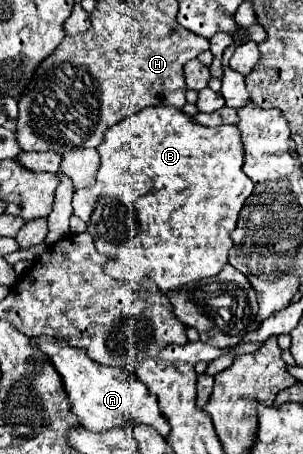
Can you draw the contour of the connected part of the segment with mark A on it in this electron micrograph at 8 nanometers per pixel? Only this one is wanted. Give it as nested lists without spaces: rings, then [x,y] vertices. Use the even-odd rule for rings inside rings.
[[[31,339],[31,341],[37,343],[39,349],[43,349],[43,353],[47,353],[53,367],[61,373],[69,403],[73,405],[71,411],[81,419],[83,427],[99,433],[131,423],[131,425],[149,425],[157,429],[161,437],[169,435],[171,427],[163,413],[159,411],[155,395],[137,379],[133,371],[99,365],[93,359],[89,359],[83,349],[69,347],[63,341],[53,339]]]

